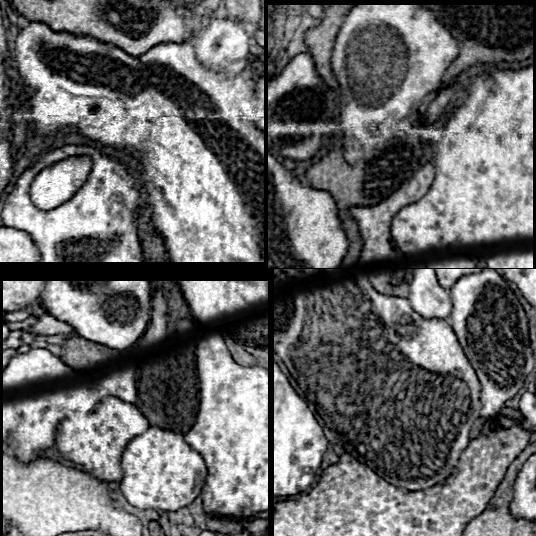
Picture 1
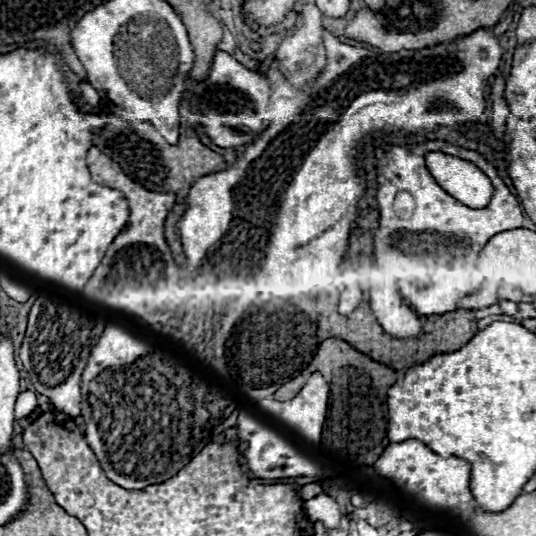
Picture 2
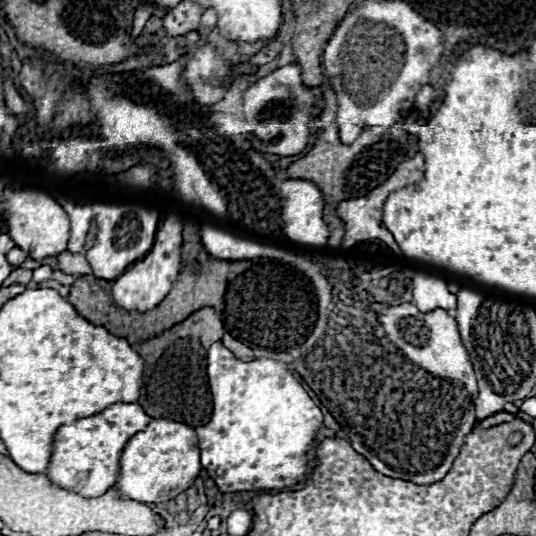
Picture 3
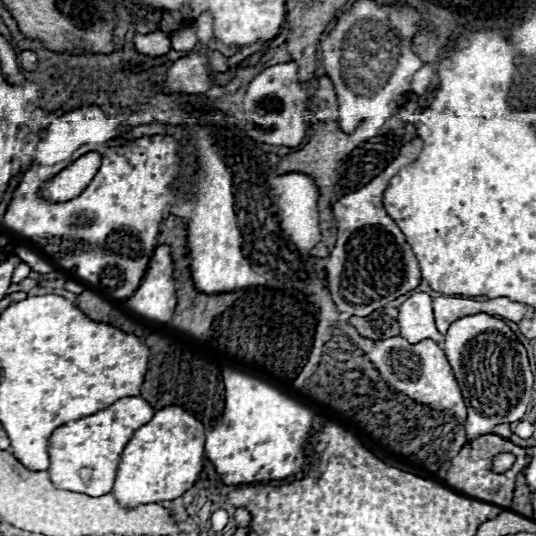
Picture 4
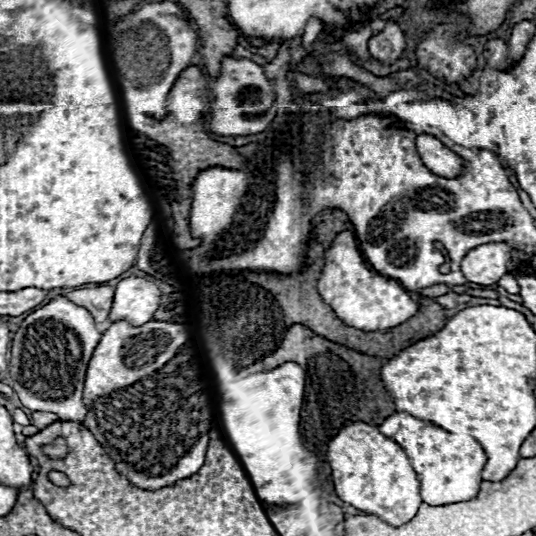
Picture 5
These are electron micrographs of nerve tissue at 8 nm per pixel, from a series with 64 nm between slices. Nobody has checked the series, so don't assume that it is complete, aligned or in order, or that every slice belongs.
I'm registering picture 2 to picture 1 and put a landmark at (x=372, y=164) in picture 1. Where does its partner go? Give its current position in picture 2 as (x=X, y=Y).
(x=148, y=152)

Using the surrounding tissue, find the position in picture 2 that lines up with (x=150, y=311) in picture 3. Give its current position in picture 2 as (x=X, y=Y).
(x=387, y=341)

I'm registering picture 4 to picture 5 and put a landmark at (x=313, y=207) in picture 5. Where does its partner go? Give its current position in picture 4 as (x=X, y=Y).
(x=201, y=215)

